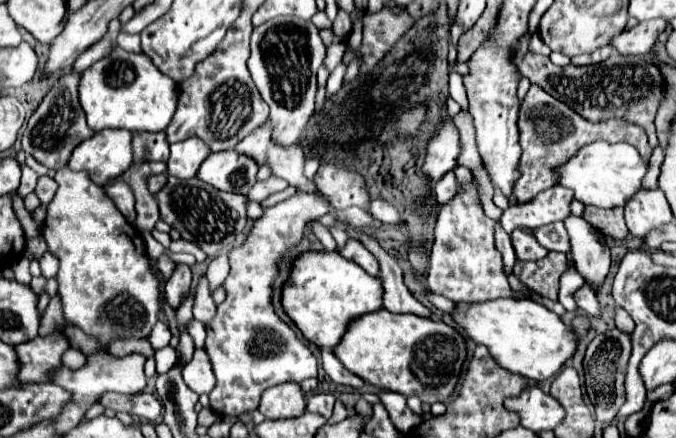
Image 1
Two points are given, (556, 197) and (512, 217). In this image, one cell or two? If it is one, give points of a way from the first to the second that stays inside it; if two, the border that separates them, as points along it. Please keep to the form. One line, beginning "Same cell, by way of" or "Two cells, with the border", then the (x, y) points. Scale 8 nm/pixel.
Same cell, by way of (550, 207), (524, 211)

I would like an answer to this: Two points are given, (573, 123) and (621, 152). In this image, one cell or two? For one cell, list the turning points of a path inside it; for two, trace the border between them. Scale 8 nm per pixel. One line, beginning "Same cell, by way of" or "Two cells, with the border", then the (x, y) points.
Two cells, with the border (559, 178), (557, 170), (572, 157), (575, 157), (581, 148), (596, 141), (603, 141), (609, 144), (629, 143), (638, 149), (639, 155), (648, 159)

